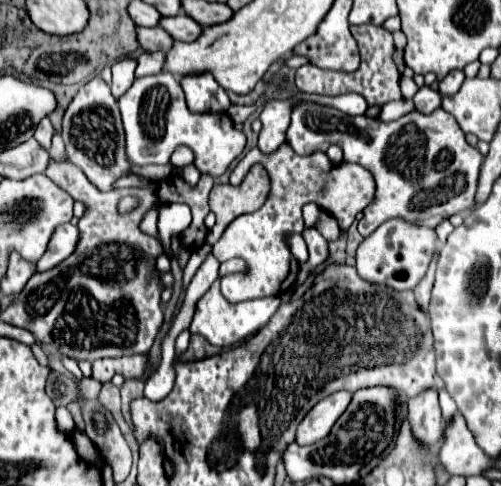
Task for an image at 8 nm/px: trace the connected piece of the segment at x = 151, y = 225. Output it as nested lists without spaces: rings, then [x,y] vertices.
[[[153,206],[153,210],[149,210],[149,212],[145,214],[145,218],[141,220],[141,232],[143,232],[143,234],[149,234],[149,236],[153,236],[153,238],[159,238],[159,232],[157,232],[159,208],[161,208],[161,206]]]

